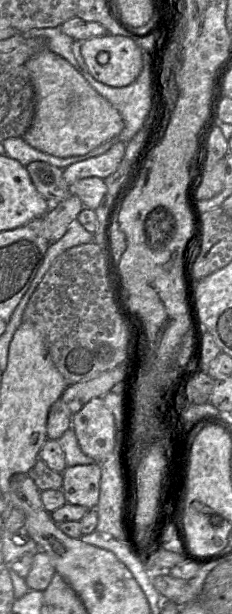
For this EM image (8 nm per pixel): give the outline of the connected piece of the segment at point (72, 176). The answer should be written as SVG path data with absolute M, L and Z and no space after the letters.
M117 142L104 154L73 163L63 170L63 178L68 185L87 177L107 178L119 166L124 153L126 143Z

